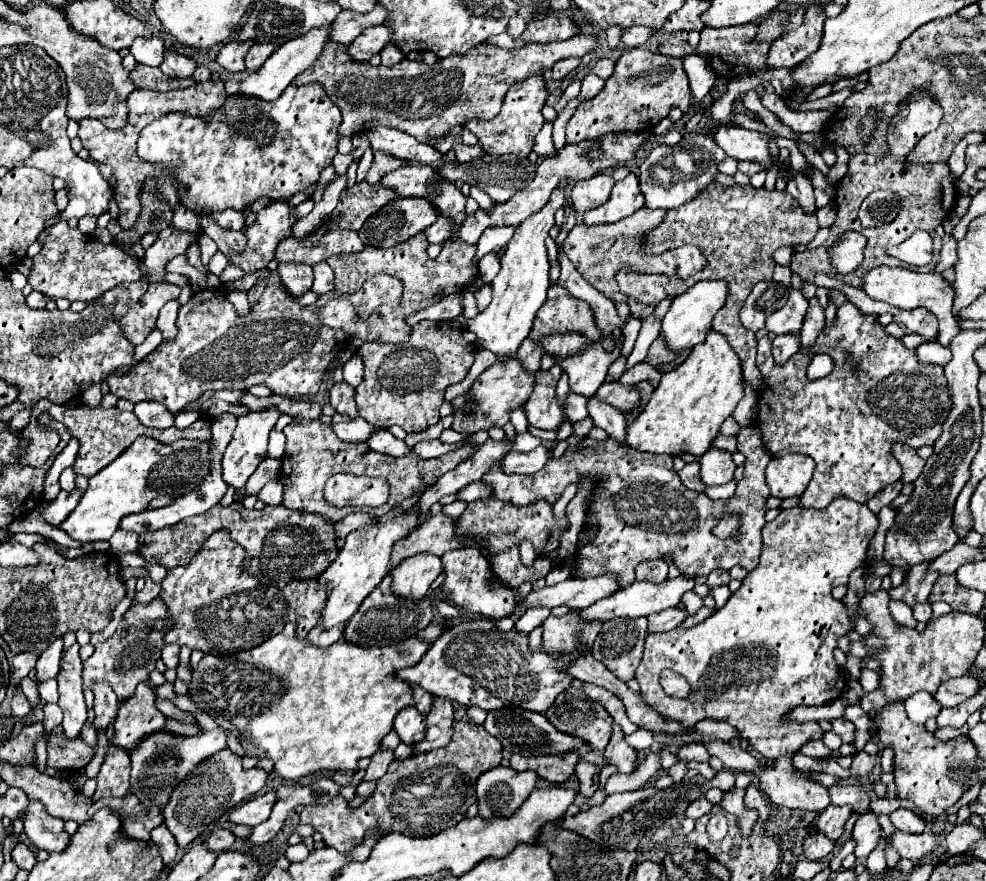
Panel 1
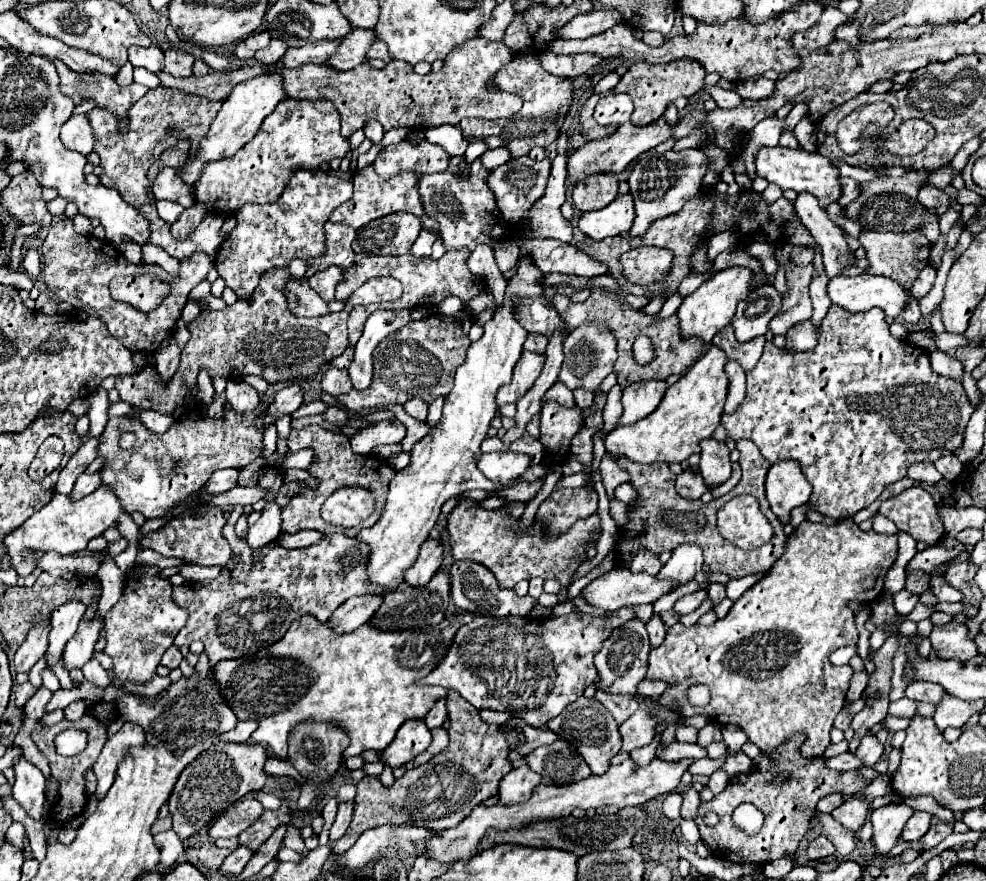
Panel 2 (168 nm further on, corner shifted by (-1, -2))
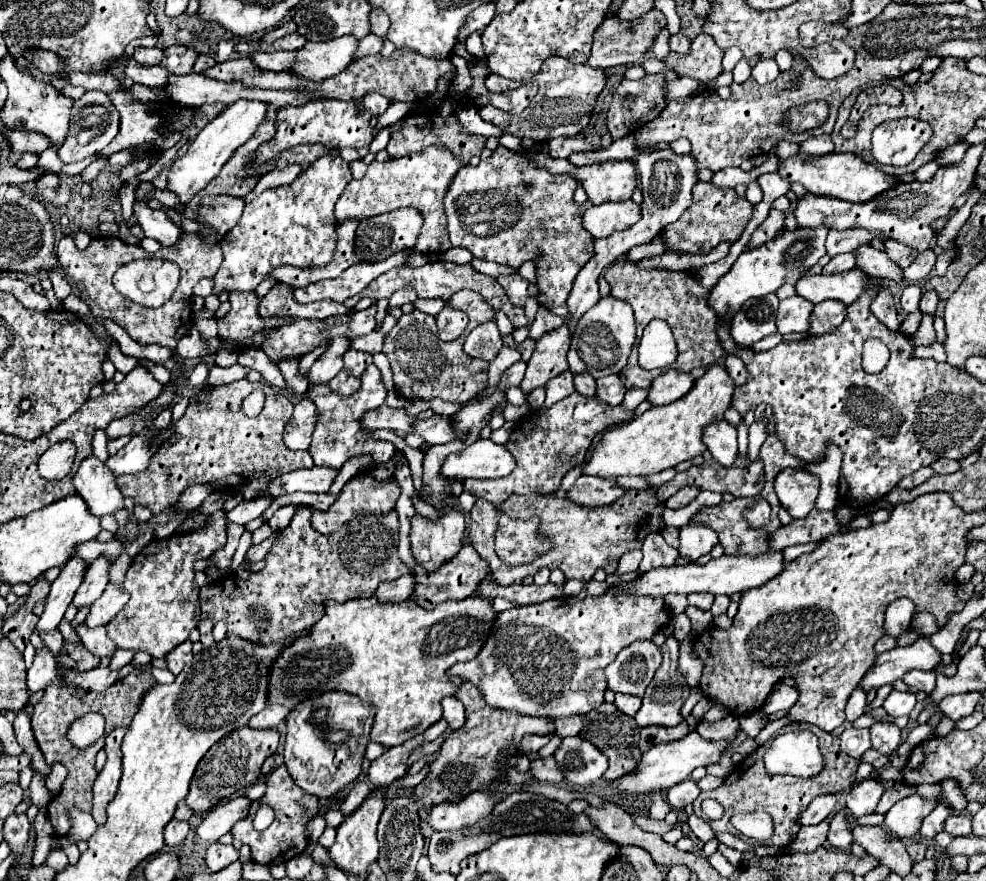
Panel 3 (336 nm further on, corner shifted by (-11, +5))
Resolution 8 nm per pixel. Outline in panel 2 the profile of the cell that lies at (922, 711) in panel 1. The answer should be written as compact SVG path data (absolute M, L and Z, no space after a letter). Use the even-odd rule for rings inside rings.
M901 698L897 702L889 704L889 716L899 716L899 718L913 718L917 714L917 702L909 698Z

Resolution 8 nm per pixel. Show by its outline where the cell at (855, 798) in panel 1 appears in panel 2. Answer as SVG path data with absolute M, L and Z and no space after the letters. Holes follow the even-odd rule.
M829 794L829 796L825 796L825 798L817 804L817 810L815 810L815 812L831 814L841 802L843 802L843 796L841 796L841 794Z

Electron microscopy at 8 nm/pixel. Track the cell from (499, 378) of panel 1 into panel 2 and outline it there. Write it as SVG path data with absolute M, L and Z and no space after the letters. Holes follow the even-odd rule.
M525 350L515 366L511 384L507 384L505 388L501 388L501 392L497 392L497 406L503 406L507 402L517 402L521 396L525 396L525 392L539 378L543 364L545 364L545 354Z

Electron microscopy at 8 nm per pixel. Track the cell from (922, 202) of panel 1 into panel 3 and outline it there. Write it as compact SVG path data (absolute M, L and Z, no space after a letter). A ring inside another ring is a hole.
M913 117L885 121L875 127L871 155L883 165L905 165L931 139L931 125Z

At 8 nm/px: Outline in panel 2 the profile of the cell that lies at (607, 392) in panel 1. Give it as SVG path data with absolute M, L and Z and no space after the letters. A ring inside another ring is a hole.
M649 380L649 382L635 382L623 390L623 416L621 424L633 424L645 416L649 416L667 392L667 382Z

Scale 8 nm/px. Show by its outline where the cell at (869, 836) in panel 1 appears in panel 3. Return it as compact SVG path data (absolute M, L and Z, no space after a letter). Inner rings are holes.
M913 793L897 801L885 815L885 827L899 839L911 839L919 833L921 821L933 811L937 801L925 801Z

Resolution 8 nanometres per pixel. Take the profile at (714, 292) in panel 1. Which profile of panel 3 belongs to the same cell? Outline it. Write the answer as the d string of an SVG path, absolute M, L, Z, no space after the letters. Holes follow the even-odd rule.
M823 225L817 229L797 229L795 233L785 231L783 237L775 237L773 241L769 241L757 249L743 251L739 255L739 259L735 261L735 265L709 291L709 299L707 299L709 307L717 313L717 317L735 315L747 299L775 293L785 283L795 285L799 281L801 271L813 267L825 255L827 231L829 229Z

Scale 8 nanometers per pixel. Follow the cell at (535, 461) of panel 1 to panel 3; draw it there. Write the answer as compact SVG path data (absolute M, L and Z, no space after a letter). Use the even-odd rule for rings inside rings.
M479 439L473 445L469 445L467 449L463 449L461 453L449 455L441 467L441 475L449 477L449 479L495 479L495 477L505 477L515 469L515 457L511 457L511 453L507 451L505 445L497 445L491 439Z

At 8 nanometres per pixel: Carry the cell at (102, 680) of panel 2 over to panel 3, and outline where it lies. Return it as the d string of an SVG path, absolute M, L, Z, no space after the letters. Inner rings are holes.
M83 623L77 627L77 633L83 641L83 645L97 657L113 657L113 653L117 651L115 643L107 637L105 627L101 629L85 629Z

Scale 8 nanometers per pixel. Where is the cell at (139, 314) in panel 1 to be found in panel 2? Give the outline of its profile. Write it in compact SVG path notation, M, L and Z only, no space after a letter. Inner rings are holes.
M61 220L61 222L57 222L55 226L49 228L47 238L43 240L43 246L41 246L41 260L43 260L43 280L45 280L47 288L61 302L67 302L73 308L85 310L89 316L103 320L107 324L109 332L115 338L119 338L123 342L123 346L131 352L155 352L161 346L161 342L165 340L165 336L173 334L175 322L179 320L181 310L187 304L185 292L189 294L189 290L193 286L197 286L201 280L205 280L211 266L213 266L213 260L203 252L195 252L191 258L181 260L179 272L175 276L165 274L165 280L171 284L169 298L157 310L153 310L149 314L143 314L143 312L133 310L133 306L129 304L115 302L109 296L109 288L107 288L111 276L143 274L143 266L141 264L139 266L131 264L107 240L77 234L73 230L71 220Z

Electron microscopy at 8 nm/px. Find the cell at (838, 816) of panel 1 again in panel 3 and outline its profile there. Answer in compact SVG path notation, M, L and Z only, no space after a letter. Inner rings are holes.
M865 779L851 787L847 793L847 809L851 811L853 819L871 815L883 795L883 785L873 779Z

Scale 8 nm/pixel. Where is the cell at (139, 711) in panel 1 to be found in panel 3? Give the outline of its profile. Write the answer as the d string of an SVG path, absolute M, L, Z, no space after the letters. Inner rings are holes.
M115 729L105 737L105 753L107 763L93 785L93 819L97 825L105 823L105 807L115 797L119 777L121 777L121 739L127 733L127 729Z

